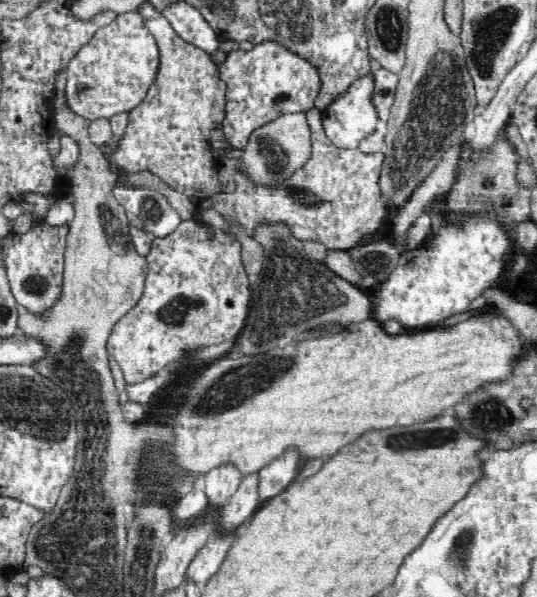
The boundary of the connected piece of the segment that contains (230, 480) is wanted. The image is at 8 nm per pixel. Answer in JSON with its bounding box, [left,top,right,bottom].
[203,466,242,508]

